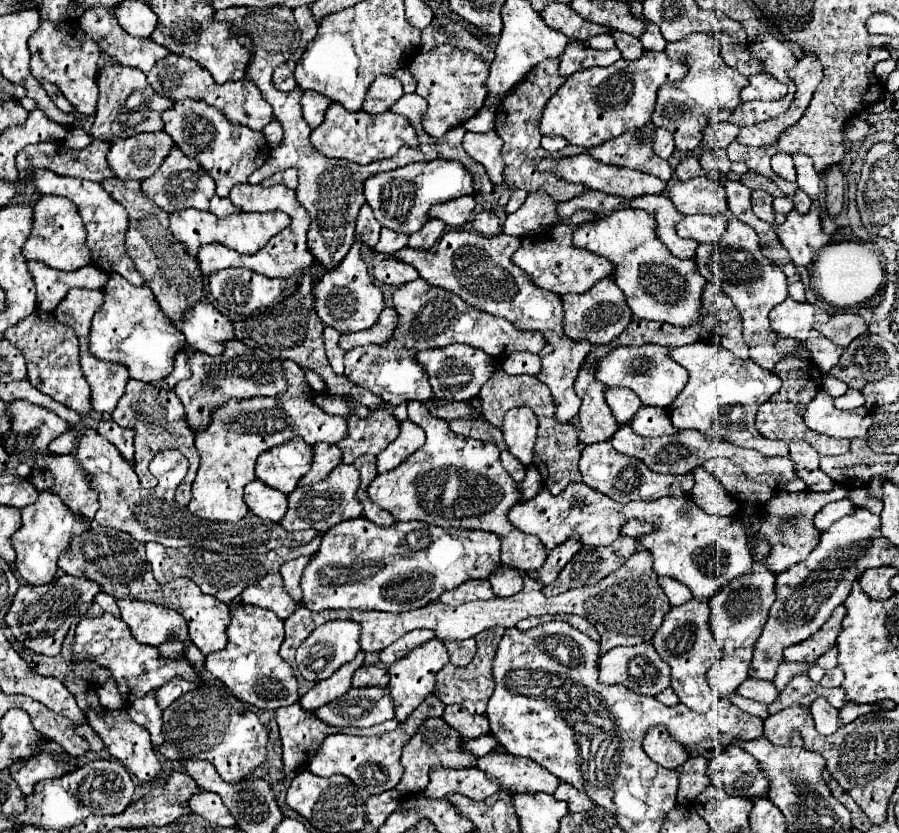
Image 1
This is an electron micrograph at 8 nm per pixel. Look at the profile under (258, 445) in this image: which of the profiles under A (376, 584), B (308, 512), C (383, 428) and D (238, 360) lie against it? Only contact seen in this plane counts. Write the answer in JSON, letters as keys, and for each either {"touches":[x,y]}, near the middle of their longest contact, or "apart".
{"A":"apart","B":"apart","C":{"touches":[346,432]},"D":{"touches":[251,398]}}

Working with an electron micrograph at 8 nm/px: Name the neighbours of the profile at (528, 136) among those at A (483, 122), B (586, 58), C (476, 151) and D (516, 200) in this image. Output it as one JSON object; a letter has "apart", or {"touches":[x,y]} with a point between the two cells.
{"A":{"touches":[494,119]},"B":{"touches":[558,69]},"C":{"touches":[501,155]},"D":{"touches":[521,189]}}

